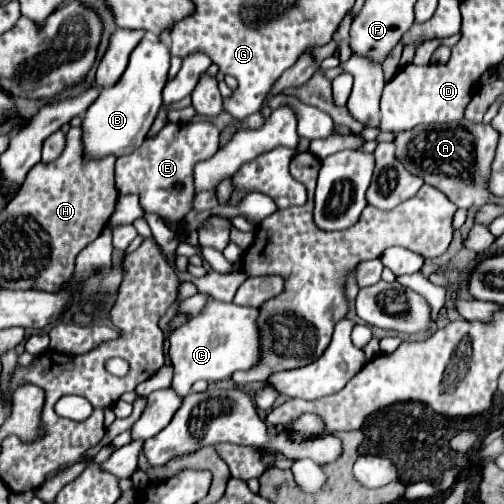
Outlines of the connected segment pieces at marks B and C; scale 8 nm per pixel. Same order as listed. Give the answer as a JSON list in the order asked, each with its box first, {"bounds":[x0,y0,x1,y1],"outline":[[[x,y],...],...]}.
[{"bounds":[81,35,169,159],"outline":[[[147,35],[131,53],[129,65],[121,79],[101,89],[95,103],[87,109],[81,129],[81,147],[85,153],[85,159],[101,159],[107,155],[129,155],[129,151],[135,151],[143,141],[153,125],[163,101],[161,91],[167,83],[167,71],[169,71],[169,49],[165,43],[157,41],[155,37]]]},{"bounds":[169,295,259,397],"outline":[[[207,295],[207,305],[201,309],[201,313],[189,323],[175,329],[175,333],[171,335],[169,355],[175,367],[171,387],[181,397],[185,397],[191,391],[191,385],[199,379],[205,379],[209,383],[221,381],[229,379],[239,369],[253,367],[253,363],[257,363],[259,359],[257,309],[223,303]]]}]

